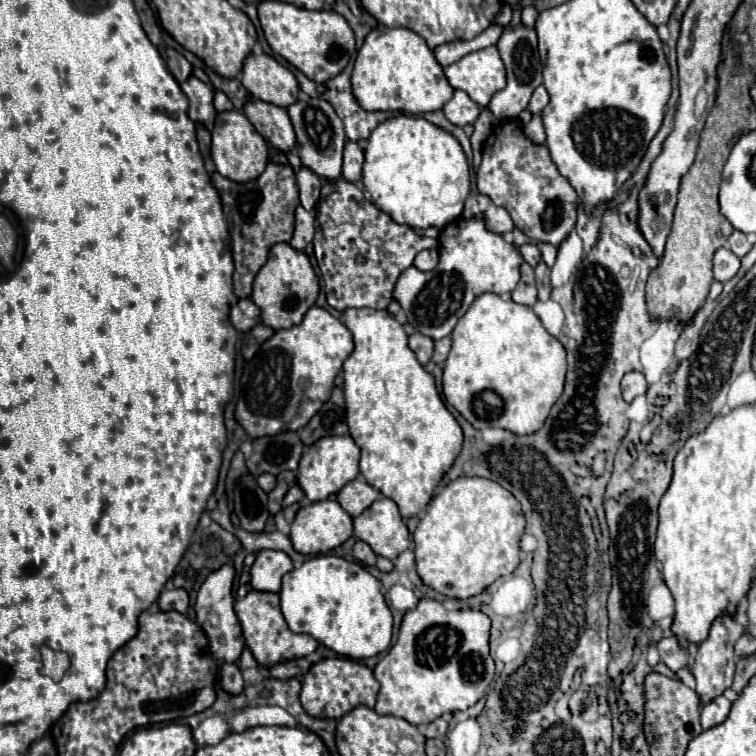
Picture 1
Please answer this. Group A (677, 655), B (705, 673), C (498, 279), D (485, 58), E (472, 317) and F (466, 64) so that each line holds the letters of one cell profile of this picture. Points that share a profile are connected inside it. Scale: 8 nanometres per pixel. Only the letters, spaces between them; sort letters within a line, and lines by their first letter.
A
B
C
D F
E

